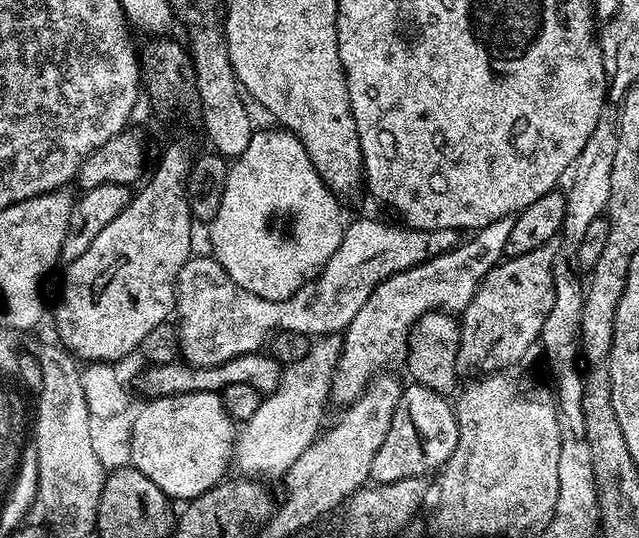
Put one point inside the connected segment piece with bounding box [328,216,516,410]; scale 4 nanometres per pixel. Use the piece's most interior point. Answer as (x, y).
(379, 333)

